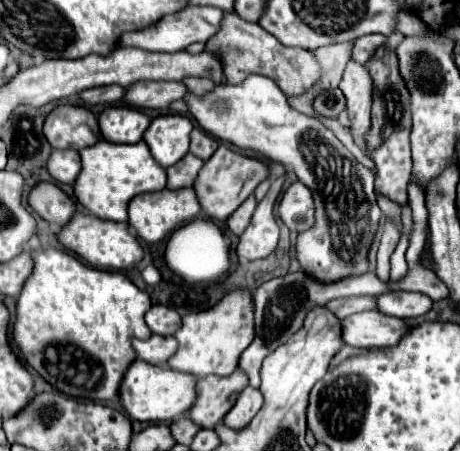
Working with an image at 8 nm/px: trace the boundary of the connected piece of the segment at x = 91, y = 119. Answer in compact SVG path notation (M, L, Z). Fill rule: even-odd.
M58 105L44 121L44 137L54 149L84 149L102 141L96 115L80 105Z

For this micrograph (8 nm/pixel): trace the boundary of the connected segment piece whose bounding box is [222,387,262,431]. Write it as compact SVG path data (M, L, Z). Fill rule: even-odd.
M246 387L240 393L236 405L226 413L222 423L230 429L236 429L236 431L244 429L252 421L252 417L260 411L260 407L262 407L262 393L258 389Z

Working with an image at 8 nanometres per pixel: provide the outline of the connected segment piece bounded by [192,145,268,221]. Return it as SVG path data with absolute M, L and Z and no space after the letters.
M220 145L216 149L216 153L202 165L192 189L196 191L196 197L200 201L202 211L218 221L226 221L236 209L238 205L250 195L254 193L256 185L260 181L264 181L268 177L268 167L262 161L244 157L240 153L234 153L232 149L228 149L226 145Z

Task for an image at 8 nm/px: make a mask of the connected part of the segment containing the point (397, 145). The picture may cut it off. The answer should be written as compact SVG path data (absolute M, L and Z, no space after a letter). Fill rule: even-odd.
M410 129L394 131L376 149L366 147L366 155L374 161L374 189L400 207L408 205L408 183L412 171L410 159Z

